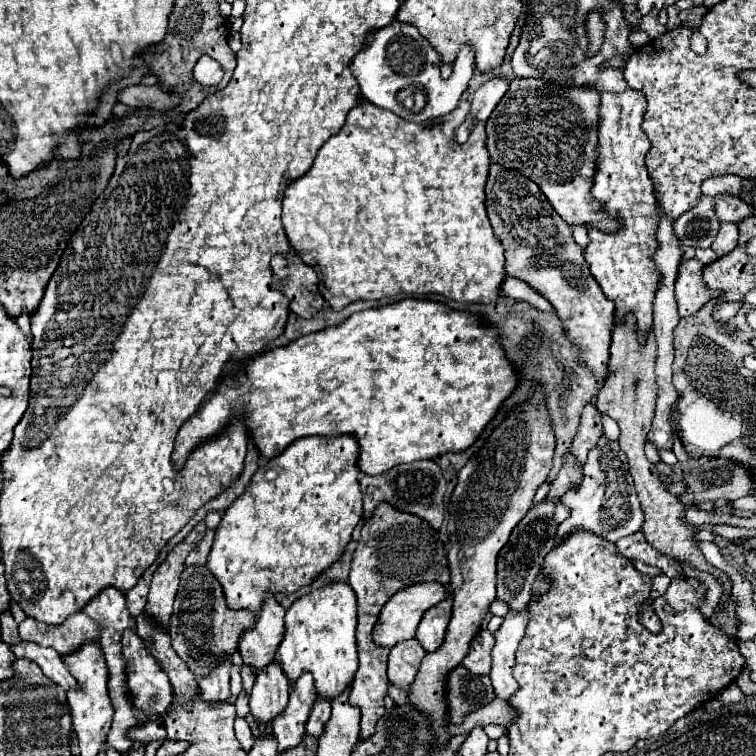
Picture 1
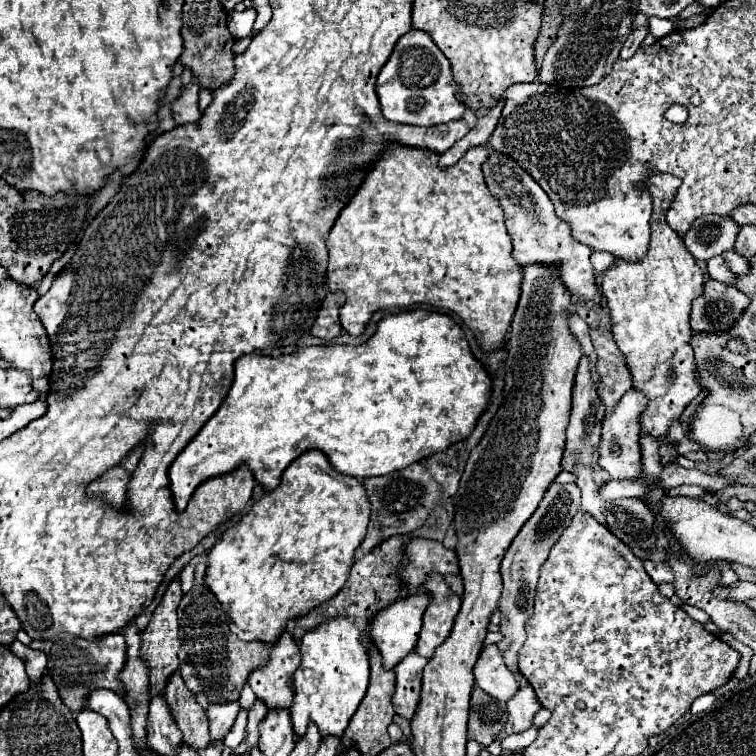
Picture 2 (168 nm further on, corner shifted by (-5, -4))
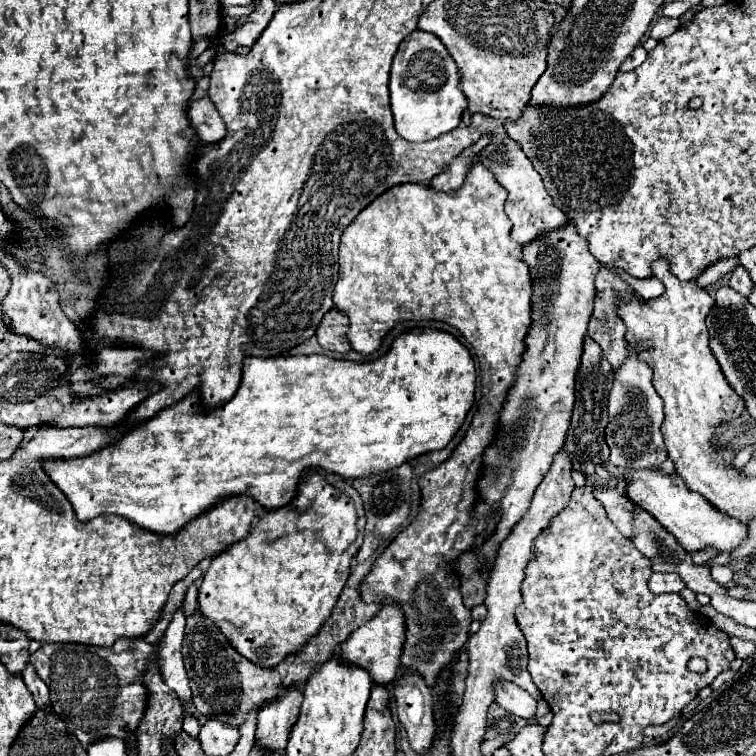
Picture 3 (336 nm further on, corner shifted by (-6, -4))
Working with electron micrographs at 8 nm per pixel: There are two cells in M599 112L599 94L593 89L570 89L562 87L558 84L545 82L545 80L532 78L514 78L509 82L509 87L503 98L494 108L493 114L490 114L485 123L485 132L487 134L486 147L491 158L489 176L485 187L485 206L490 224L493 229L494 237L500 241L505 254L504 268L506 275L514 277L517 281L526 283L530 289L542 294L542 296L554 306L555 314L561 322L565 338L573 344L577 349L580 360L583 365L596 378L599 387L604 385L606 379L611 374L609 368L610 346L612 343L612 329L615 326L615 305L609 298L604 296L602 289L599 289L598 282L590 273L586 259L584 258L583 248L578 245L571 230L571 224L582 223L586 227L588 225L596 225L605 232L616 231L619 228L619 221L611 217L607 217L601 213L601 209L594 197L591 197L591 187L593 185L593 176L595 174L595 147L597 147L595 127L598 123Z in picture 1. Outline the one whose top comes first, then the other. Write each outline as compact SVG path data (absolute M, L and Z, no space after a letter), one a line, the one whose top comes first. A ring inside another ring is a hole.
M516 77L509 82L506 94L486 120L486 147L491 163L519 172L536 183L567 225L596 225L599 229L610 232L619 228L619 221L601 213L598 202L591 197L595 174L595 127L599 120L598 112L599 94L593 89L570 89L545 80Z
M490 163L485 206L494 237L504 250L506 275L526 283L554 306L565 338L577 349L583 365L602 387L611 374L609 360L615 305L604 296L590 273L571 225L556 213L536 183L494 163Z

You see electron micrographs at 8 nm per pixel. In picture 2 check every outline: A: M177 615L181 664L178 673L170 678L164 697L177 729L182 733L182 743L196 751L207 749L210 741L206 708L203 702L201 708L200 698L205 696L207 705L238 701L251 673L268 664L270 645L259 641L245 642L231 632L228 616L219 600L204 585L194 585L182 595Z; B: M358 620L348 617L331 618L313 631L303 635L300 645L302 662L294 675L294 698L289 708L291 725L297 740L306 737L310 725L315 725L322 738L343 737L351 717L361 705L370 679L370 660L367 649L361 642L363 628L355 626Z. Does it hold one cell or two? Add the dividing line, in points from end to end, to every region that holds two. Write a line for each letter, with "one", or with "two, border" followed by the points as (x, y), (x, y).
A: two, border (179, 672), (183, 684), (199, 698)
B: one

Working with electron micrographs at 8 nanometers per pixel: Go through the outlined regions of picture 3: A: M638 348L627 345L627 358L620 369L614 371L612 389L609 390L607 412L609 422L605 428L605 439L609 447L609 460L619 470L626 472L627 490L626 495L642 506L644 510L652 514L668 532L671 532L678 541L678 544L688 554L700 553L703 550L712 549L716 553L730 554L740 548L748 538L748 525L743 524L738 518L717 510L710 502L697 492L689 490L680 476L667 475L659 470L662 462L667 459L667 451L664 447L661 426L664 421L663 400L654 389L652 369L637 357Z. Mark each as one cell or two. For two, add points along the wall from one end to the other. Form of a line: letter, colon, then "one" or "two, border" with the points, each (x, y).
A: two, border (657, 467), (632, 469), (626, 472)

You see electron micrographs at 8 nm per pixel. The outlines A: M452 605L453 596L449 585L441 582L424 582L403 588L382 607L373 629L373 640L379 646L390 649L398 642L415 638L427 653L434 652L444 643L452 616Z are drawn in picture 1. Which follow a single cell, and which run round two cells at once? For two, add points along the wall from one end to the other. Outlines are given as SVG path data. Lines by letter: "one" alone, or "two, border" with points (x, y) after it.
A: two, border (451, 595), (430, 607), (423, 614), (417, 624), (415, 637)

